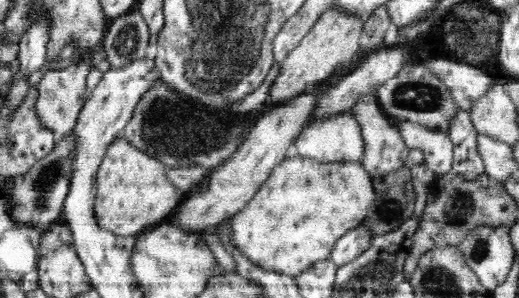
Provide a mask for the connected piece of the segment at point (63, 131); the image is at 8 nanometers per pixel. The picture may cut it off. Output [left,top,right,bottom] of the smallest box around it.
[36,60,92,140]

